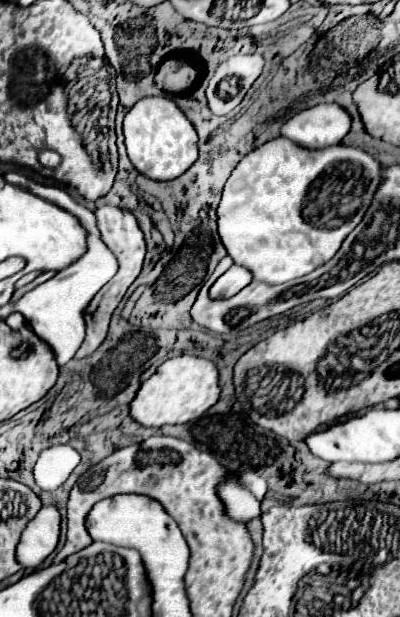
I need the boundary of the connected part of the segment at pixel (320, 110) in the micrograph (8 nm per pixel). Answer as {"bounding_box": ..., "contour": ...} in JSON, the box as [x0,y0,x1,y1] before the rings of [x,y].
{"bounding_box":[281,103,351,149],"contour":[[[321,103],[293,115],[283,127],[281,135],[301,147],[323,149],[341,143],[351,129],[351,115],[335,103]]]}

